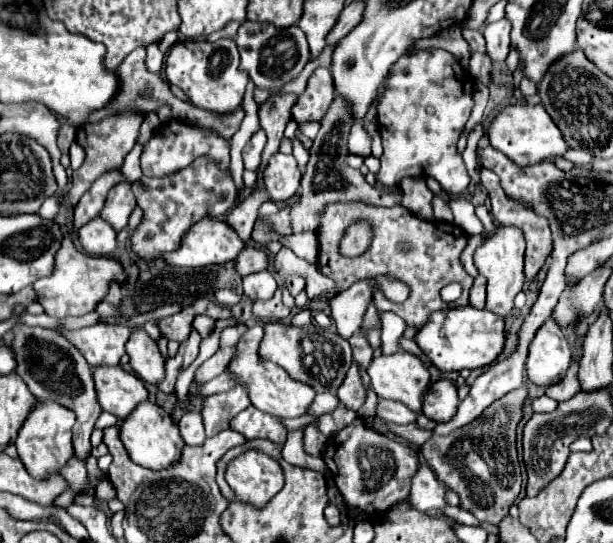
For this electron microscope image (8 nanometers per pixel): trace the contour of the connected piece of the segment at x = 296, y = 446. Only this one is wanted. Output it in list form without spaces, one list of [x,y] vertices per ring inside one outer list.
[[[303,429],[288,431],[287,441],[285,441],[281,453],[287,459],[287,463],[291,463],[291,465],[310,468],[323,475],[328,472],[322,457],[313,457],[303,450]]]

